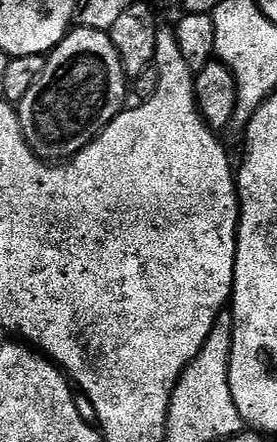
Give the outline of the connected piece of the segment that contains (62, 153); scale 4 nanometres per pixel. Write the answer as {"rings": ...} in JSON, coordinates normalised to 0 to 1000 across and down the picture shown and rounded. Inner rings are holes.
{"rings":[[[307,61],[256,63],[253,72],[238,77],[238,86],[217,95],[166,129],[159,143],[159,161],[144,163],[144,170],[126,186],[101,199],[97,210],[87,215],[79,229],[58,238],[58,253],[65,260],[65,285],[79,299],[79,312],[94,319],[101,333],[116,344],[141,355],[152,364],[170,369],[238,369],[249,367],[256,355],[267,355],[292,342],[303,330],[325,326],[448,244],[448,231],[458,210],[462,219],[462,176],[455,163],[440,158],[440,136],[433,124],[419,115],[419,106],[404,97],[394,72],[375,66],[318,66]]]}

